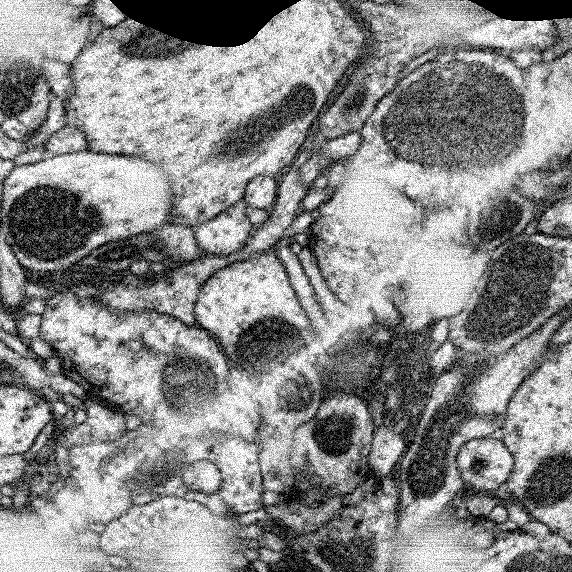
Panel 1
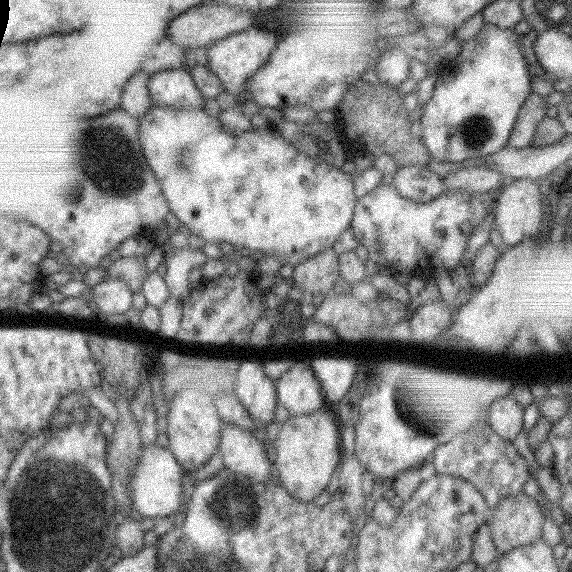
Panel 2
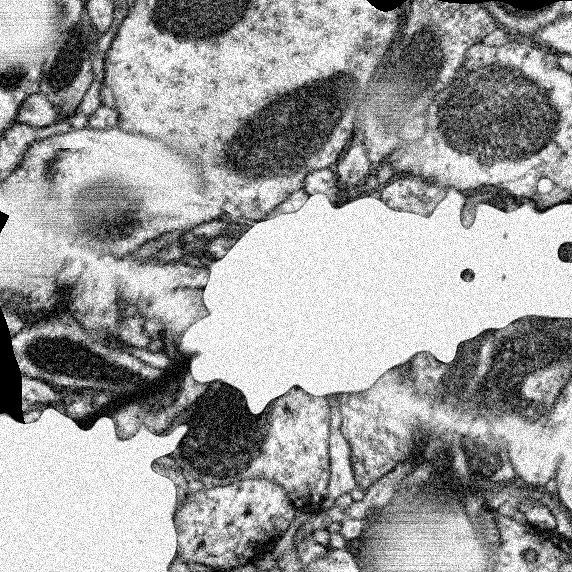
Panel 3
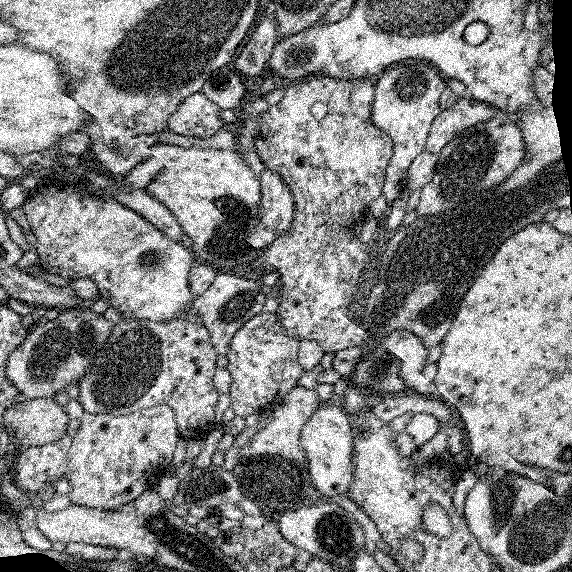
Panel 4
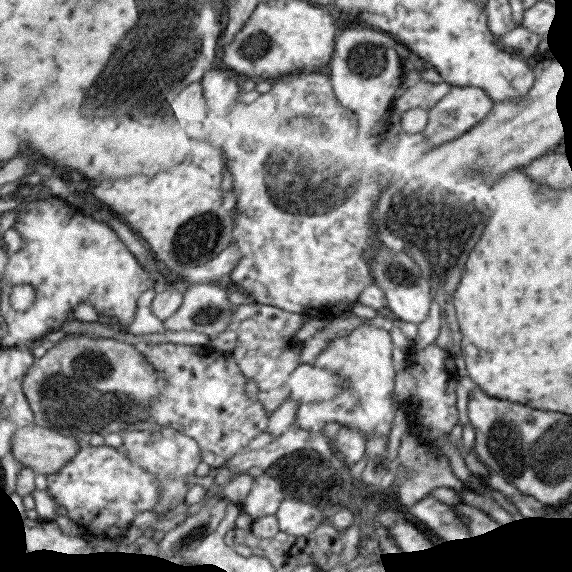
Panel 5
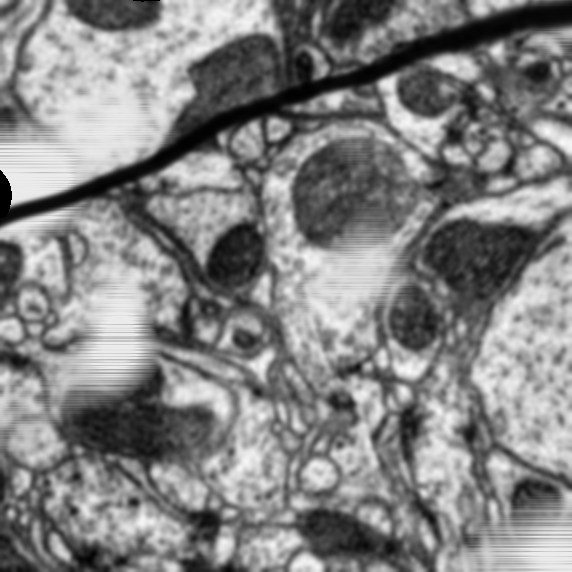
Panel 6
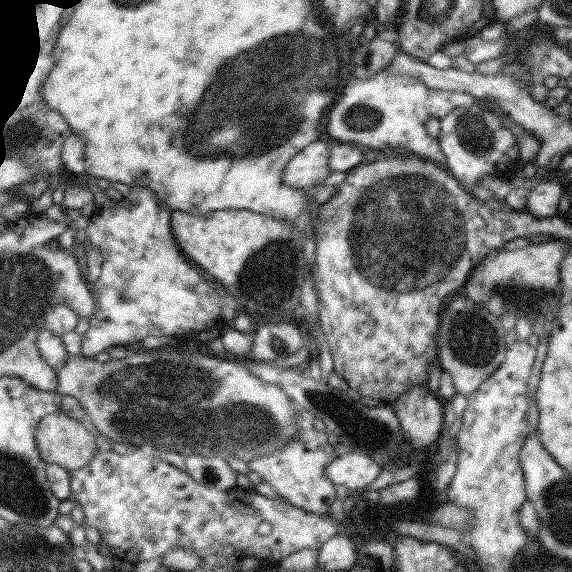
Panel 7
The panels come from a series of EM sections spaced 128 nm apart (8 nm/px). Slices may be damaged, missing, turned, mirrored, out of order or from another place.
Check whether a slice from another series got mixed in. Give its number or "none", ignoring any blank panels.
2

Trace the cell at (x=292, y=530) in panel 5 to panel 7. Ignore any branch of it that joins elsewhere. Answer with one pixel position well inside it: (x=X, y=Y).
(x=339, y=554)

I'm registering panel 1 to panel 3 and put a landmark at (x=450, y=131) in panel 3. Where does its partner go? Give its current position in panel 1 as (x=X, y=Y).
(x=403, y=143)

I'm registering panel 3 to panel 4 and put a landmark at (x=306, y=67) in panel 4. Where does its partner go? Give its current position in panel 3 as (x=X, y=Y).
(x=402, y=178)

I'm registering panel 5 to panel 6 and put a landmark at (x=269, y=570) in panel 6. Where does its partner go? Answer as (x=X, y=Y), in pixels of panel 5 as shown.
(x=257, y=514)

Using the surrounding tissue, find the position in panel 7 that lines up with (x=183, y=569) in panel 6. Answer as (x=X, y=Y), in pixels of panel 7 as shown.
(x=216, y=550)

